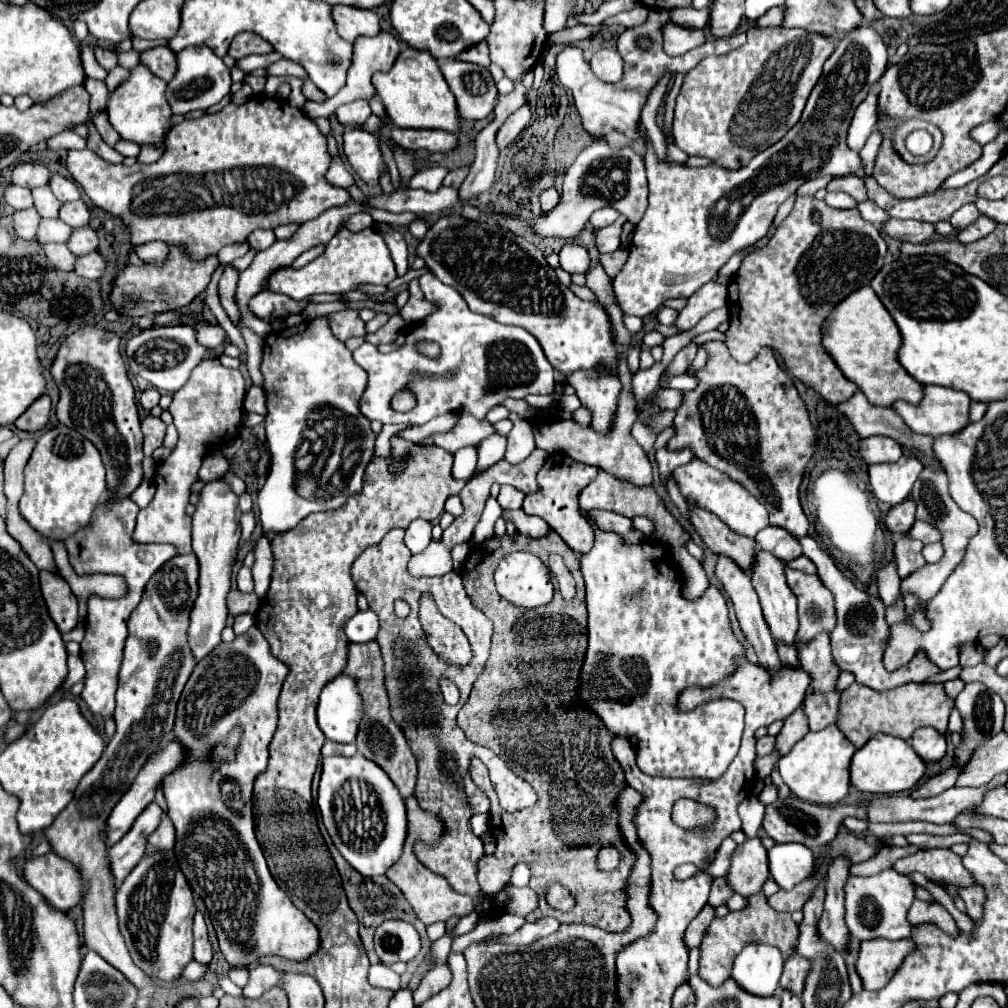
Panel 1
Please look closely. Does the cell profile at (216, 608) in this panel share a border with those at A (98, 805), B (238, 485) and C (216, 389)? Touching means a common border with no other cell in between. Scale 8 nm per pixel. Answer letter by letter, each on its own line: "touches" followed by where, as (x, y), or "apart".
A: touches (192, 606)
B: touches (230, 486)
C: touches (191, 534)

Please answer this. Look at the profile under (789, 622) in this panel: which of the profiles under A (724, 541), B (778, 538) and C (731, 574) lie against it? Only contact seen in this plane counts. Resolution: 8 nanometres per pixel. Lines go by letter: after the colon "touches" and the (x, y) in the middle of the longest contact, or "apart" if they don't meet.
A: touches (755, 561)
B: touches (773, 554)
C: touches (761, 608)

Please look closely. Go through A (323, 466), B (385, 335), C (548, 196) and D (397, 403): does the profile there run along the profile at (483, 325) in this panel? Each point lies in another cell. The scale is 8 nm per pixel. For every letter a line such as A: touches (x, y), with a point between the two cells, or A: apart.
A: touches (364, 388)
B: touches (371, 343)
C: apart
D: touches (409, 409)

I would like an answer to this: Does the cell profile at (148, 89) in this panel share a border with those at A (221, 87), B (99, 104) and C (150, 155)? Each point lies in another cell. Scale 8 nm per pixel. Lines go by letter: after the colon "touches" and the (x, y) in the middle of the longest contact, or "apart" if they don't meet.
A: touches (167, 101)
B: touches (107, 101)
C: touches (154, 146)

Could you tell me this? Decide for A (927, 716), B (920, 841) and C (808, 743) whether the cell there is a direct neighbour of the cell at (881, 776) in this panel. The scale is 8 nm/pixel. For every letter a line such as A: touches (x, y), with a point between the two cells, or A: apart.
A: touches (884, 733)
B: apart
C: touches (848, 766)

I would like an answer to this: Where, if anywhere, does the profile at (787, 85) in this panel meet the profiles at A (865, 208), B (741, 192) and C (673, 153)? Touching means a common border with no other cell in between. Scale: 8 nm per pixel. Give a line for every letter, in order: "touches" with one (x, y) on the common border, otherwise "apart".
A: apart
B: touches (792, 126)
C: touches (682, 149)

